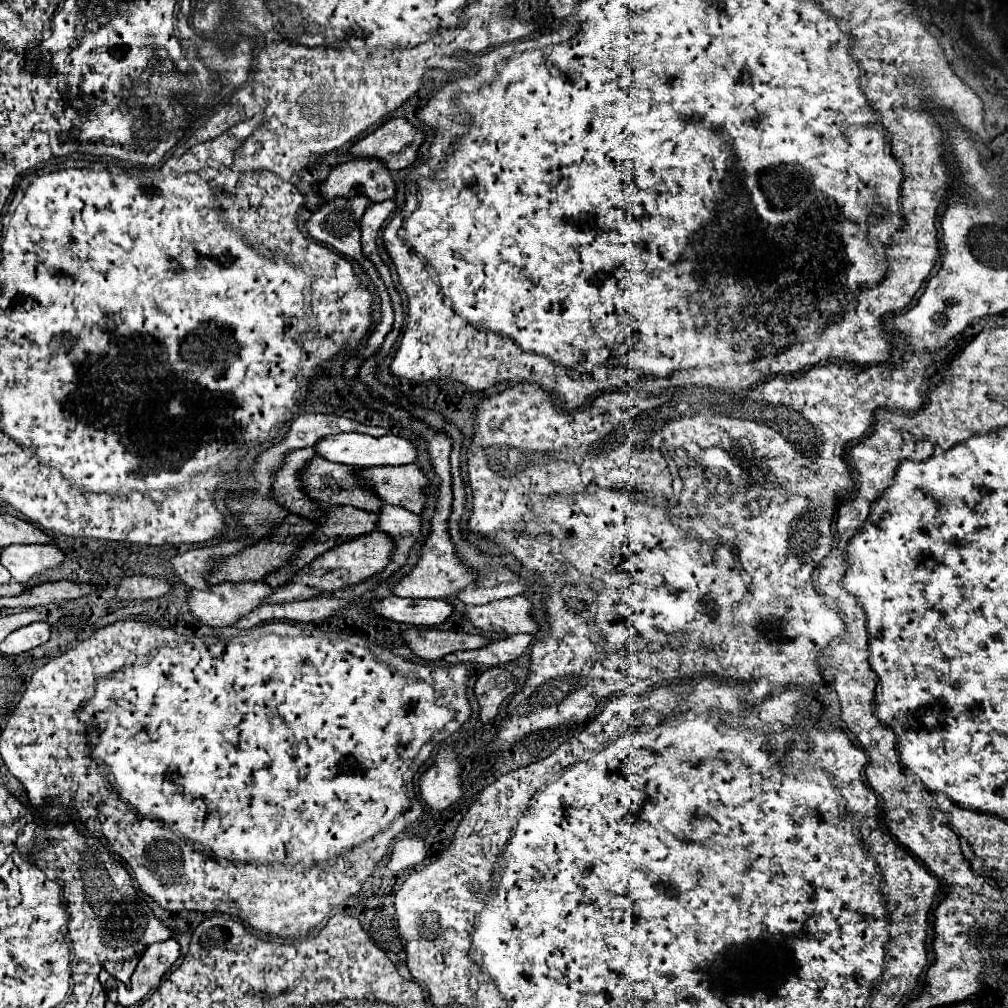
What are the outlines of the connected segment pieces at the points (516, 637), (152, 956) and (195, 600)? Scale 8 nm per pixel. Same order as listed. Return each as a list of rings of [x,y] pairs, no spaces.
[[[513,634],[507,636],[503,640],[497,642],[489,642],[483,648],[477,650],[467,650],[467,652],[453,652],[445,658],[445,662],[449,664],[459,664],[459,662],[467,662],[467,664],[479,664],[479,666],[497,666],[497,664],[505,664],[505,662],[513,662],[517,660],[525,648],[529,646],[531,636],[529,634]]]
[[[173,938],[151,944],[145,950],[143,958],[139,960],[135,974],[131,976],[131,988],[139,990],[139,992],[149,992],[151,988],[155,988],[161,982],[163,974],[179,958],[179,954],[181,954],[179,950],[181,948]]]
[[[223,582],[209,590],[187,590],[187,606],[191,616],[205,626],[231,626],[237,618],[261,606],[261,600],[271,592],[273,588],[263,582]]]

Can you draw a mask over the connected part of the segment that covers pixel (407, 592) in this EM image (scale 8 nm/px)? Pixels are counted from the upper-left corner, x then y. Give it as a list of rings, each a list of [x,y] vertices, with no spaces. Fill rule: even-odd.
[[[433,516],[429,520],[431,534],[421,544],[419,562],[391,590],[395,596],[401,596],[401,598],[449,598],[449,596],[455,596],[465,586],[473,584],[477,574],[473,574],[473,570],[469,570],[465,564],[461,564],[459,558],[453,554],[453,542],[449,540],[449,534],[447,534],[447,518],[449,516]]]

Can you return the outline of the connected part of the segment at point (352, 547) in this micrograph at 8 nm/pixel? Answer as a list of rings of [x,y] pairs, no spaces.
[[[377,530],[369,532],[369,534],[355,536],[343,544],[337,544],[333,550],[327,550],[325,554],[315,558],[309,566],[305,566],[303,570],[293,574],[293,578],[289,580],[287,586],[277,588],[269,598],[265,598],[265,604],[267,602],[281,604],[281,602],[291,602],[291,600],[303,600],[303,598],[317,596],[321,592],[333,592],[333,590],[357,584],[357,582],[381,572],[389,564],[393,546],[395,546],[393,540],[385,532],[377,532]]]

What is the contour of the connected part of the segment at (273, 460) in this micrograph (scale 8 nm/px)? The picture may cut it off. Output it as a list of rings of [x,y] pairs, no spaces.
[[[301,414],[293,420],[289,432],[279,444],[273,444],[265,452],[261,452],[257,458],[263,462],[271,464],[273,470],[281,462],[281,456],[285,456],[289,450],[295,448],[309,448],[315,446],[315,442],[327,434],[339,434],[339,432],[363,432],[369,436],[383,436],[387,430],[375,428],[375,426],[365,426],[335,414]]]

